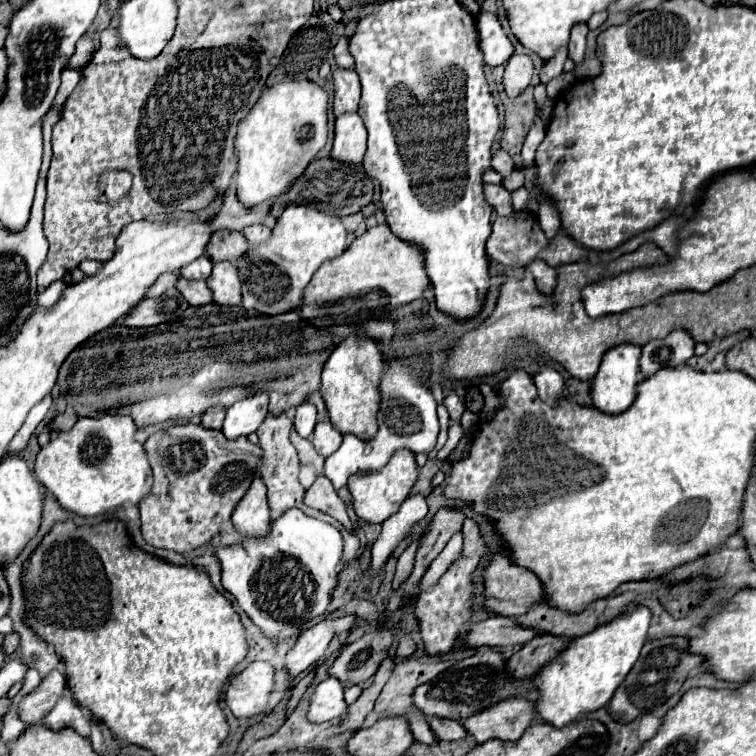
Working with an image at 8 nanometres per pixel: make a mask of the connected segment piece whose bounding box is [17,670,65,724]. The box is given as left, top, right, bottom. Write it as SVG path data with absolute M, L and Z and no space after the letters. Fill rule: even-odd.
M51 670L43 676L41 684L29 692L17 706L17 716L23 722L37 722L51 712L55 702L61 698L65 688L65 674L61 670Z

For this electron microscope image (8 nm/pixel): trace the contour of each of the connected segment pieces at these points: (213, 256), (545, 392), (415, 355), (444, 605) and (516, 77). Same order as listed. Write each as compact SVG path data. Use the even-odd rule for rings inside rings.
M217 230L207 246L207 256L211 262L235 262L243 252L247 252L247 240L241 232L229 232L229 230Z
M541 368L535 376L533 376L533 382L537 386L537 392L539 396L543 398L543 402L547 404L555 404L557 402L557 396L563 394L563 378L557 370L553 368Z
M407 342L399 350L389 350L385 354L383 364L383 378L381 378L381 400L379 400L379 430L371 440L359 440L357 436L345 434L343 442L337 452L333 452L325 460L325 476L333 482L335 490L343 488L347 484L347 478L355 472L367 472L367 470L379 470L387 464L387 460L393 456L395 450L407 448L415 454L425 452L429 454L435 448L437 434L439 434L439 422L437 422L437 404L427 386L423 386L421 380L421 352L413 342Z
M465 520L463 524L463 552L459 560L445 572L445 576L431 588L423 590L421 596L417 598L417 608L415 616L419 620L421 636L425 642L425 650L431 656L441 656L447 654L459 634L459 630L469 622L471 618L471 598L473 598L473 586L471 586L471 576L479 564L479 560L485 554L483 538L479 536L479 526L473 520Z
M513 54L505 66L503 74L503 88L507 96L519 96L533 78L533 62L525 54Z

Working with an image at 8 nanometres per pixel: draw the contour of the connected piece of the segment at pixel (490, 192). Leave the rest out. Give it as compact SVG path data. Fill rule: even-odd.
M487 184L487 186L485 186L485 198L487 198L487 202L495 208L497 214L509 216L509 214L513 212L511 192L507 192L503 186L499 186L499 184Z

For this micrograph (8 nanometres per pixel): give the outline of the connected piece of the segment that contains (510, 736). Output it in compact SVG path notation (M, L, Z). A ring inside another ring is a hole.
M513 696L491 704L483 712L463 720L463 728L477 744L487 740L519 740L525 728L533 722L533 704L523 696Z

